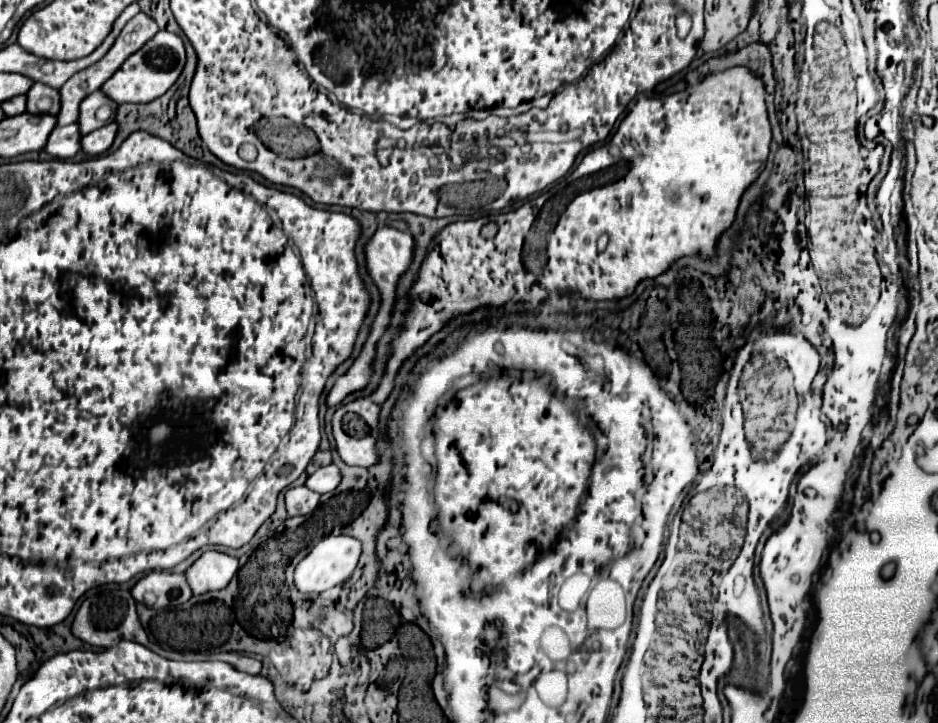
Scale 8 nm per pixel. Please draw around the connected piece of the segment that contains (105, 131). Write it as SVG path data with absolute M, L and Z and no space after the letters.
M110 122L106 126L102 126L100 130L94 130L94 132L86 134L86 136L82 136L82 140L80 140L82 152L88 154L88 156L98 156L98 154L106 152L114 142L116 130L118 130L118 124Z

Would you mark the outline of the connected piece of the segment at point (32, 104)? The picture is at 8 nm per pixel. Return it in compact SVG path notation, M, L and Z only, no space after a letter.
M36 82L36 84L30 88L30 92L26 94L26 110L28 110L28 112L34 112L34 114L40 114L38 102L40 102L42 98L50 98L50 100L52 100L52 106L50 106L48 114L56 116L58 110L60 110L60 96L58 96L58 90L48 88L46 84L38 84L38 82Z

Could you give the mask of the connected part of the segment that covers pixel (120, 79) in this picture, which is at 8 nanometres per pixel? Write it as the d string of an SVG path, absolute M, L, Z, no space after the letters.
M160 30L138 52L134 52L134 56L128 56L122 68L118 68L118 72L114 72L114 76L110 76L110 80L106 80L106 84L102 84L100 90L106 92L106 96L110 96L116 104L124 102L146 104L162 96L176 82L176 78L184 68L184 62L186 52L182 40L176 34Z

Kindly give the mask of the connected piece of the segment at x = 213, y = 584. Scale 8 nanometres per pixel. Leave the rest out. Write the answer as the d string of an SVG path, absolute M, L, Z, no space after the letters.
M208 550L186 570L186 580L194 594L204 594L210 590L226 588L236 570L238 558Z

